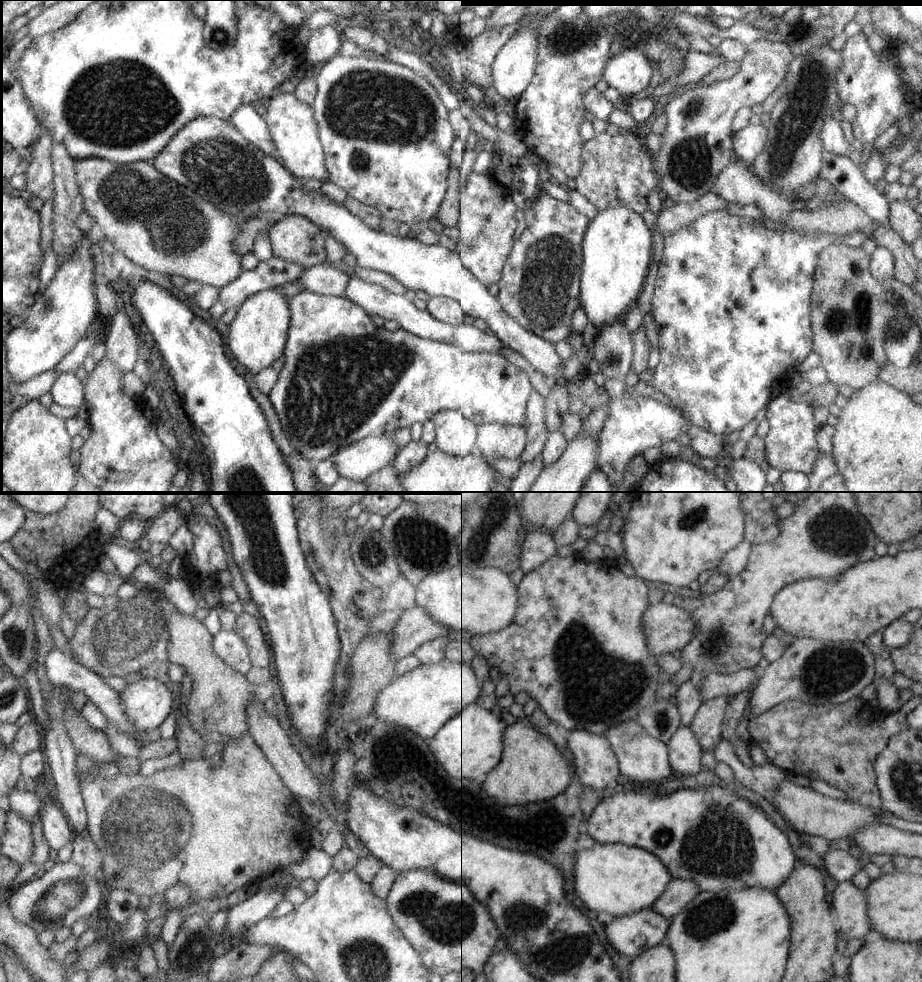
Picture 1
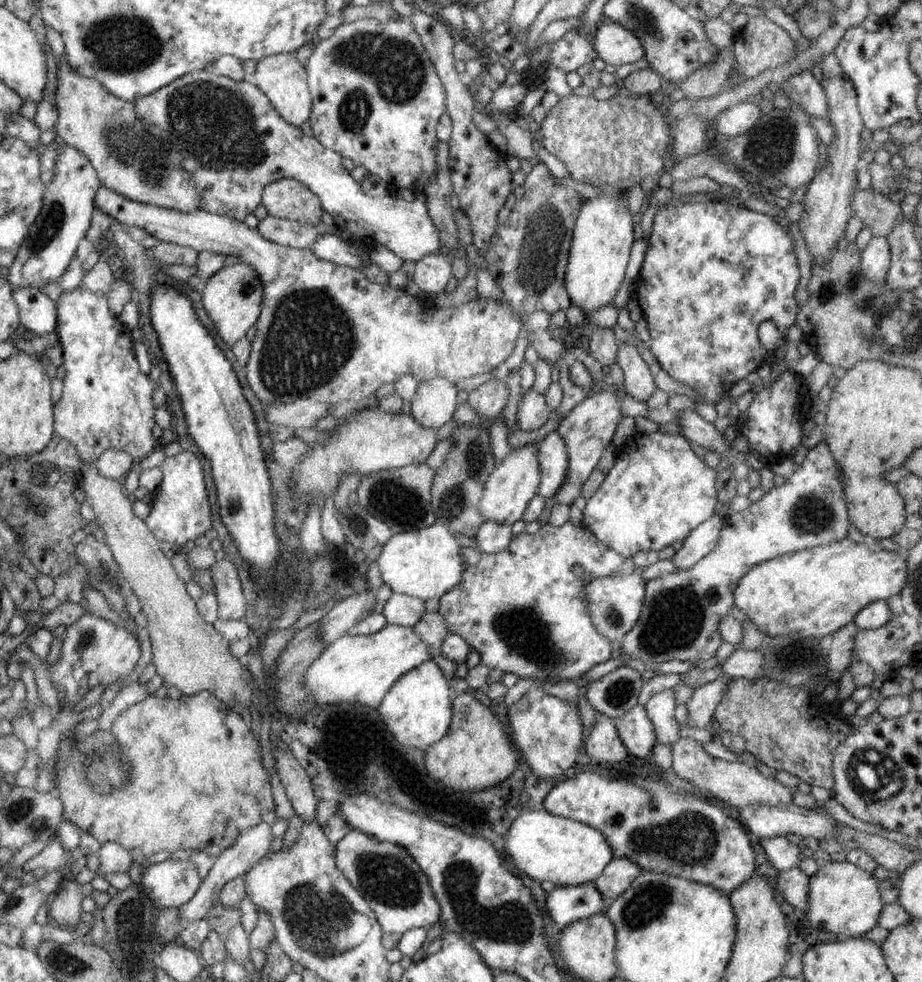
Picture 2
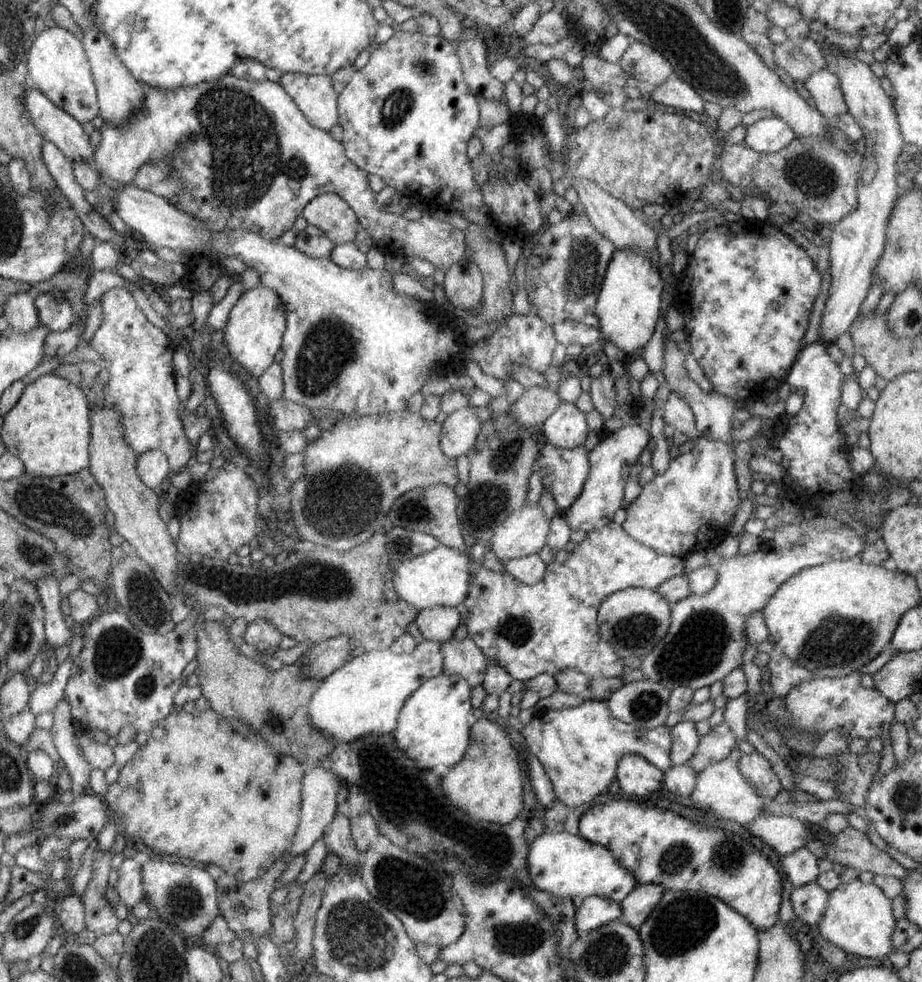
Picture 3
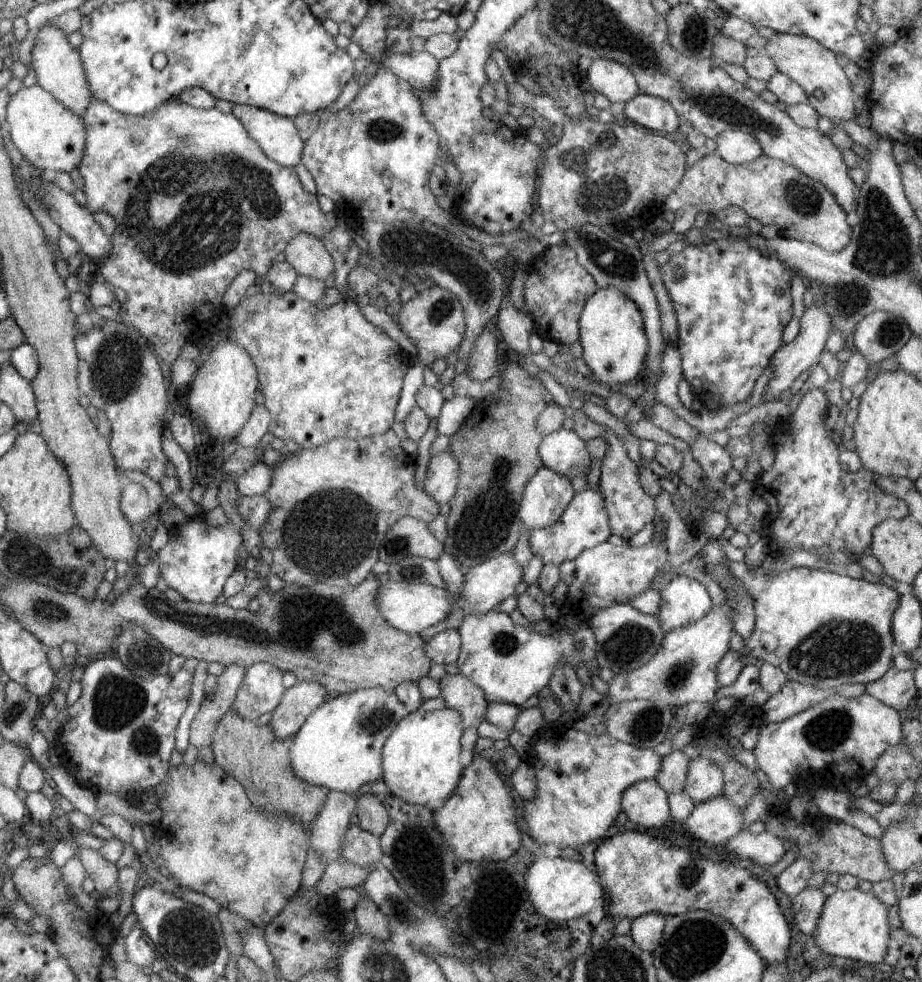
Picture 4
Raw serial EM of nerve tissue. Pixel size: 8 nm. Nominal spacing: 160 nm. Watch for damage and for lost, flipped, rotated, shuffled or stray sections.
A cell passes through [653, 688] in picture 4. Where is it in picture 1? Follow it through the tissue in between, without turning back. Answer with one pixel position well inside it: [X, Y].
[825, 535]

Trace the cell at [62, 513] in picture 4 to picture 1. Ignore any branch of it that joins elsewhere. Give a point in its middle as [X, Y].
[37, 465]

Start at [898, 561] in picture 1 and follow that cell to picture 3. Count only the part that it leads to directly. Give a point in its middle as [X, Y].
[833, 619]

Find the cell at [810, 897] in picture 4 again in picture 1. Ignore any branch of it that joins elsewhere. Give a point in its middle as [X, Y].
[850, 906]

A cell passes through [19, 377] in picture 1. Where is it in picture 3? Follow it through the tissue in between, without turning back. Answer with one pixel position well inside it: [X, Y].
[251, 161]

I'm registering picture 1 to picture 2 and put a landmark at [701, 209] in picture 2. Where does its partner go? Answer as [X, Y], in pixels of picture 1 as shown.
[706, 235]

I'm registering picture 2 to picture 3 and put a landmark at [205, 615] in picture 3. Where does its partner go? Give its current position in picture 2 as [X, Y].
[171, 605]

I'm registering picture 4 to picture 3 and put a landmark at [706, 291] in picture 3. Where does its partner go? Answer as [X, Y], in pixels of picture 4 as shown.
[687, 305]

